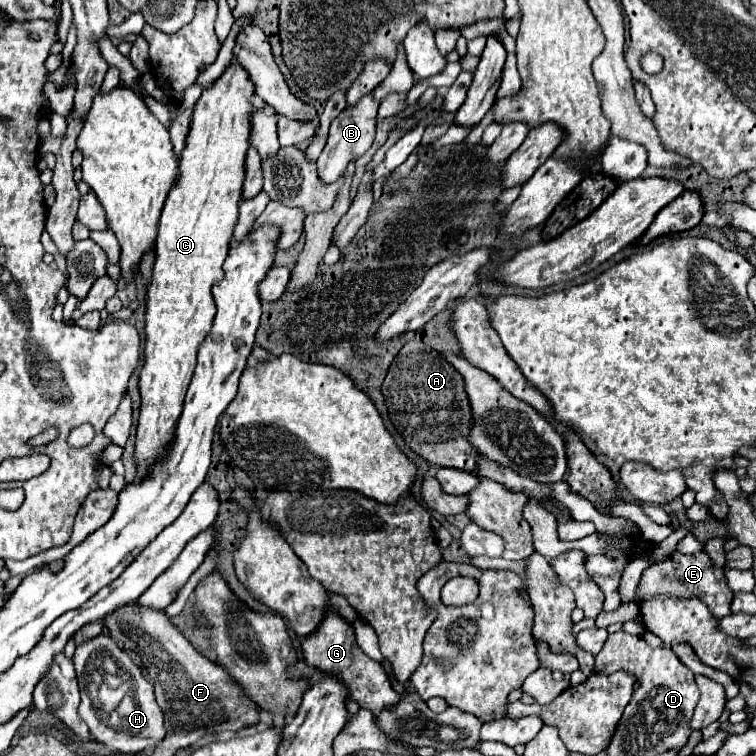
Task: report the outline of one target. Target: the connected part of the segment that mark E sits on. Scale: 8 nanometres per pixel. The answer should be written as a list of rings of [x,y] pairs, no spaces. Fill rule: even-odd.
[[[673,552],[669,560],[649,566],[643,572],[643,578],[641,578],[641,584],[637,590],[637,602],[643,602],[655,594],[671,594],[671,596],[679,596],[679,598],[697,596],[709,606],[709,610],[713,612],[715,618],[725,618],[731,614],[733,592],[727,586],[725,570],[721,566],[715,566],[705,552],[695,552],[695,554]]]

